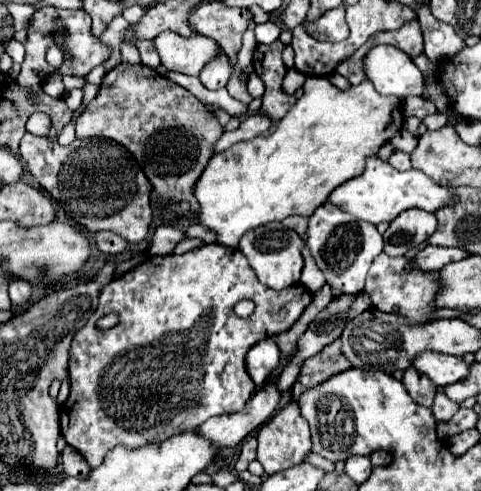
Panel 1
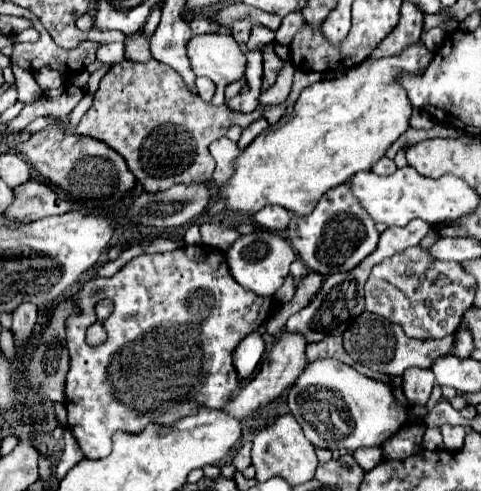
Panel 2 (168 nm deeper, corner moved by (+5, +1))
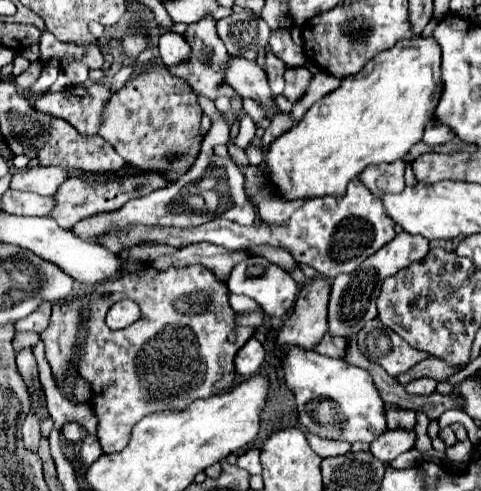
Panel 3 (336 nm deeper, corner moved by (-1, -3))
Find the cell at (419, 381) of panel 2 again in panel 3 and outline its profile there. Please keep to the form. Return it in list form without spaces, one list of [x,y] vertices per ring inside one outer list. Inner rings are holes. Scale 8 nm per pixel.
[[[418,378],[418,380],[412,380],[410,384],[406,384],[406,392],[408,394],[432,394],[436,390],[436,380],[432,378]]]

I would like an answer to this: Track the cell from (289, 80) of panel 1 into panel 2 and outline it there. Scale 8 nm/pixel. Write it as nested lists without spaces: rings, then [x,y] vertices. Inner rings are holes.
[[[118,62],[100,80],[90,110],[76,126],[76,134],[94,136],[114,148],[128,164],[130,172],[142,184],[144,192],[162,192],[176,184],[208,182],[216,162],[208,146],[222,138],[232,124],[246,128],[264,116],[264,104],[254,112],[236,112],[226,106],[212,106],[194,96],[182,82],[182,76],[170,66],[150,62]]]

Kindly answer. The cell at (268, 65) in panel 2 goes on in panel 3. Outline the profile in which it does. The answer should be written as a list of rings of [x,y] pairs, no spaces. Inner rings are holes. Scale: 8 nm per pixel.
[[[288,68],[284,78],[286,78],[284,96],[290,102],[298,102],[304,96],[304,90],[308,90],[308,82],[312,80],[312,74],[308,68]]]

